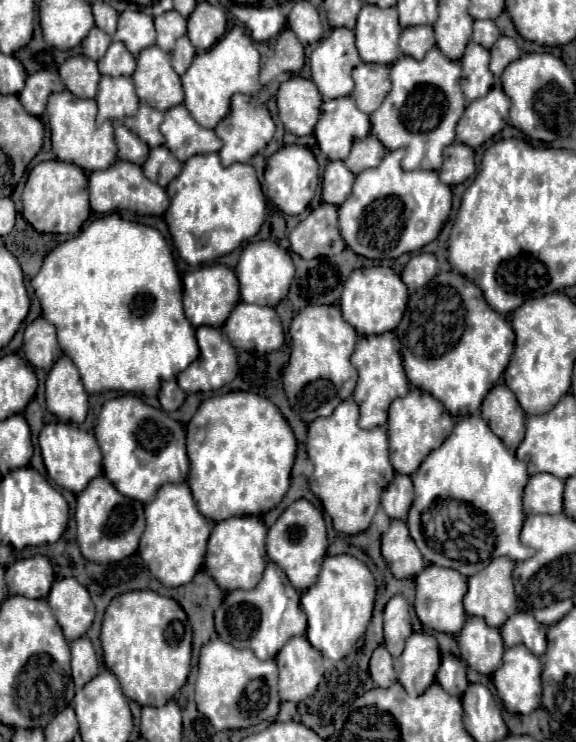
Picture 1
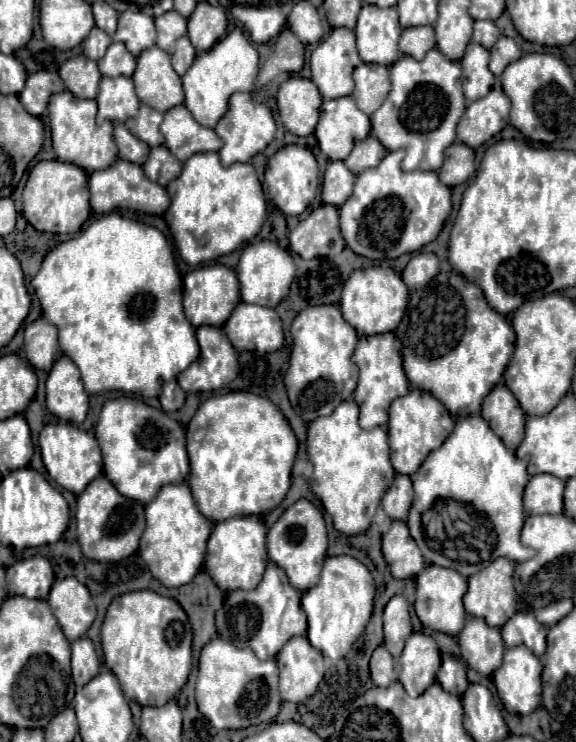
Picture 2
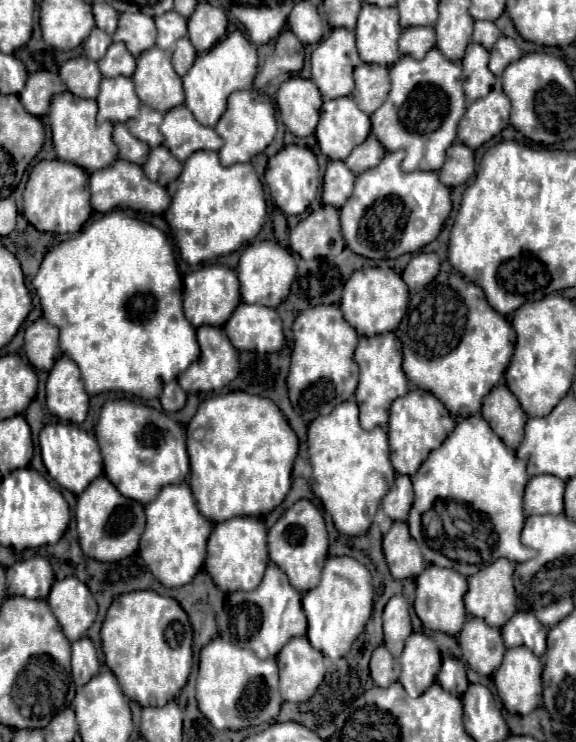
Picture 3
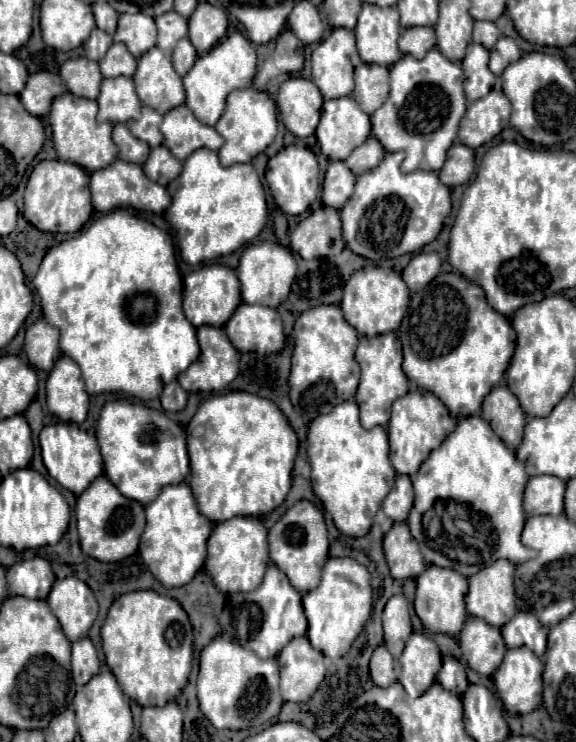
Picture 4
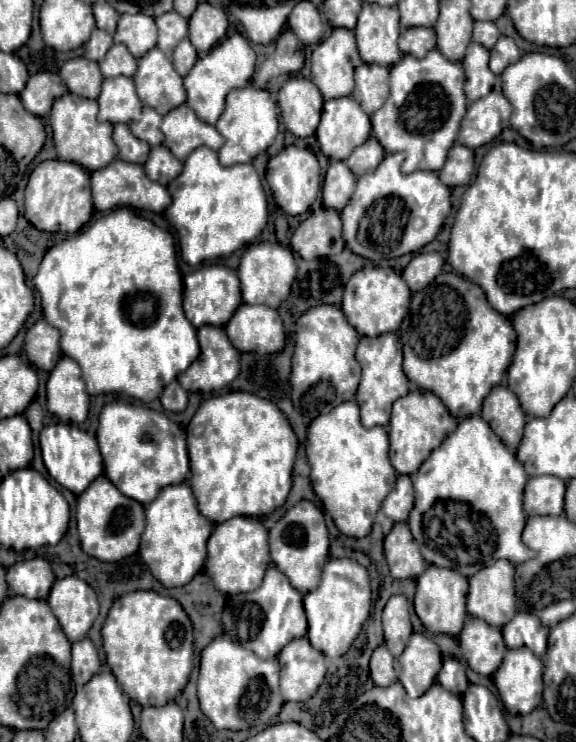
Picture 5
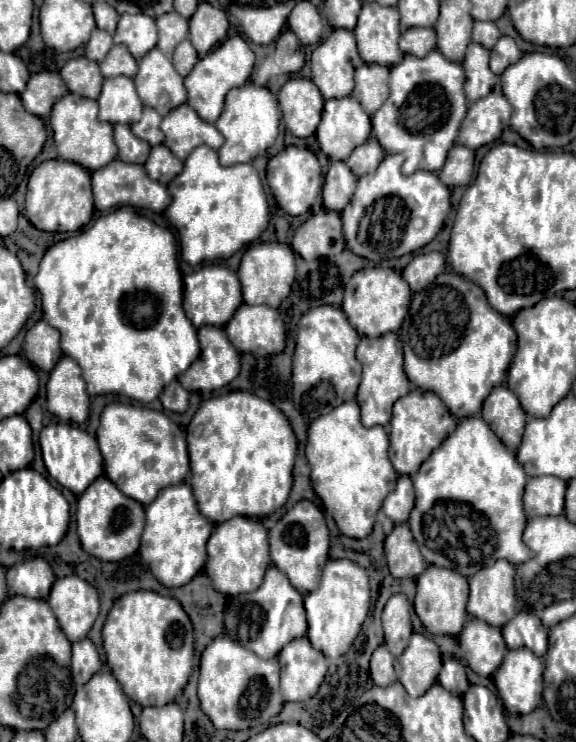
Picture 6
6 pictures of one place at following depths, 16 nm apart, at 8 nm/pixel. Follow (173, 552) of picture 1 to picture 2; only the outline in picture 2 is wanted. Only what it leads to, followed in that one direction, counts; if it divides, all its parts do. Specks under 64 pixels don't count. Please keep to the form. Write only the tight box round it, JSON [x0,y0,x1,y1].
[138,484,212,588]

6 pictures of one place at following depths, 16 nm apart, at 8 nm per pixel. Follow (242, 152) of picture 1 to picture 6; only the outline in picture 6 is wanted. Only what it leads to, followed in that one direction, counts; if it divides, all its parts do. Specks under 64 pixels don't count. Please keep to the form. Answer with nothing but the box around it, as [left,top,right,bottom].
[216,82,280,166]

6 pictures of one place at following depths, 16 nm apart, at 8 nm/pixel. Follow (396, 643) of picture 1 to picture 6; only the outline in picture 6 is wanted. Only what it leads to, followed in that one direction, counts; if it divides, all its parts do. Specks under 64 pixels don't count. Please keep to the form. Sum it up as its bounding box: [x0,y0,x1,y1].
[382,594,412,658]

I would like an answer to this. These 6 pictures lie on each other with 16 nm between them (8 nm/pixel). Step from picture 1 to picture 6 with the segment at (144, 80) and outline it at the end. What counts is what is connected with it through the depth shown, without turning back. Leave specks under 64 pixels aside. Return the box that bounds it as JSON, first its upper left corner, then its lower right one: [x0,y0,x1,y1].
[134,48,186,114]

